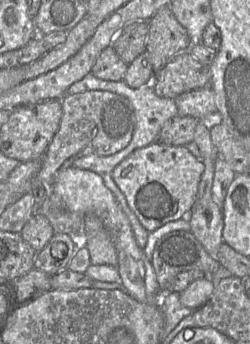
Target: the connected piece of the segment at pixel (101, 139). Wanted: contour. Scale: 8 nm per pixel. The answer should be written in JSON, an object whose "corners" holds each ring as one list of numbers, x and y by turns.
{"corners":[[95,90,65,94,60,102,63,113,59,129,42,156,41,166,32,180,32,190,38,181,50,189,57,174,72,166,76,158,89,154,115,154,125,148,132,138,134,112,126,97,109,91]]}

